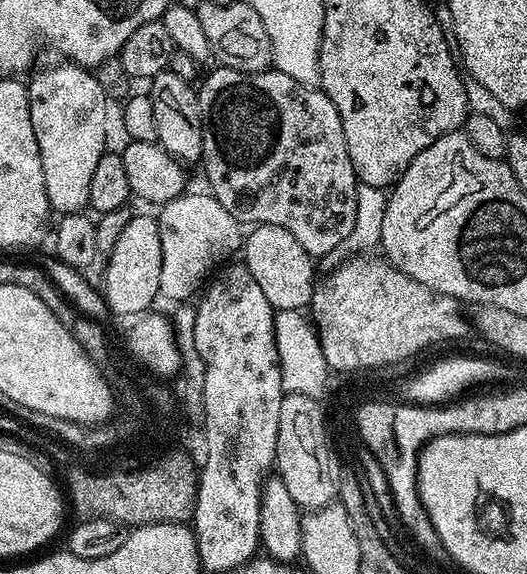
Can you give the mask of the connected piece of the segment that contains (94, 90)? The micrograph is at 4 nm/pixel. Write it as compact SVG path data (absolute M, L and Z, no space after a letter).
M65 64L66 66L54 66L51 70L42 70L34 79L29 79L28 89L30 91L30 111L32 112L32 132L36 132L36 140L40 148L40 160L44 168L44 188L48 192L51 211L59 215L77 214L87 209L90 200L90 185L92 184L92 175L96 164L100 164L100 156L107 153L106 146L106 107L108 101L104 92L101 91L100 84L97 82L95 75L87 67Z

